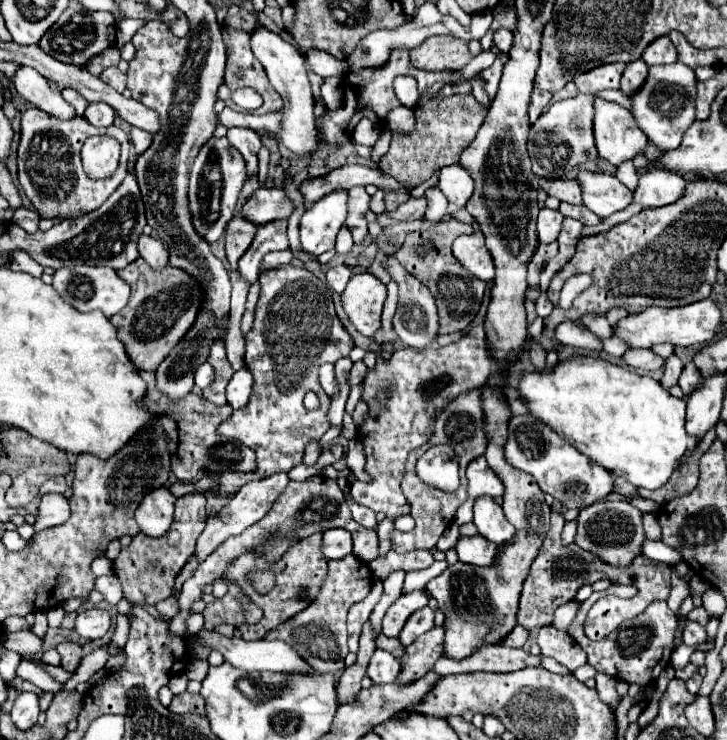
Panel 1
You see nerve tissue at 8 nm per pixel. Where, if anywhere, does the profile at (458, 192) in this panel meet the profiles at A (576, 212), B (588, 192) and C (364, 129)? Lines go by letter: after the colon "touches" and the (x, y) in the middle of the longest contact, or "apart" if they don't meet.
A: apart
B: apart
C: apart

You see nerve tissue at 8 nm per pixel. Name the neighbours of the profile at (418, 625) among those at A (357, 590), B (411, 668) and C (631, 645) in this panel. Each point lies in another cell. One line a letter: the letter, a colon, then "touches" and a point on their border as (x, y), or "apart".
A: apart
B: touches (419, 636)
C: apart

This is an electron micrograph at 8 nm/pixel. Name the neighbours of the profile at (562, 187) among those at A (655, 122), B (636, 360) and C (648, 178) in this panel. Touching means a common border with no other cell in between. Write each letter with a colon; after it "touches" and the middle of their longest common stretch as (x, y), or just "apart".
A: apart
B: apart
C: apart

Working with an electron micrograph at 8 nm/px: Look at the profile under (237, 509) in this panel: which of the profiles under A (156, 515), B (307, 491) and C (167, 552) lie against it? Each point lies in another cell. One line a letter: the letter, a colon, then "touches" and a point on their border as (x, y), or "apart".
A: apart
B: touches (251, 524)
C: touches (199, 534)

